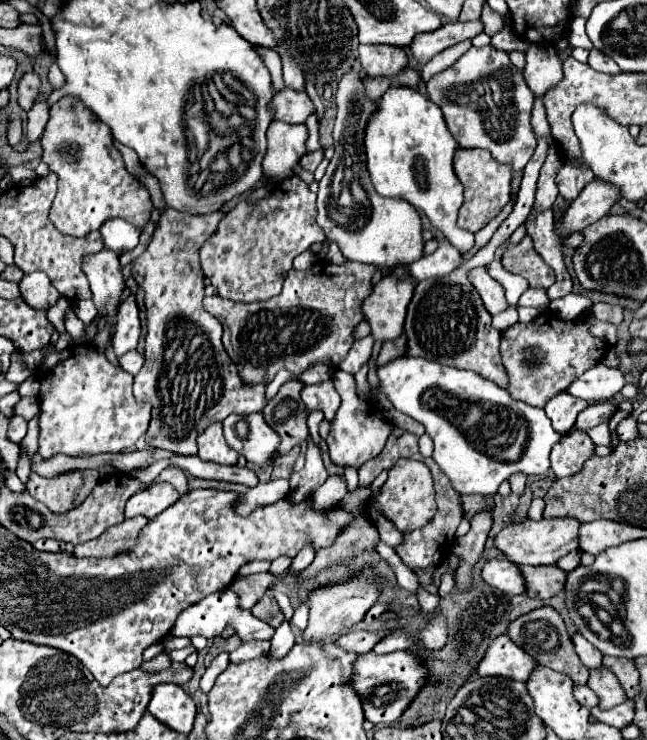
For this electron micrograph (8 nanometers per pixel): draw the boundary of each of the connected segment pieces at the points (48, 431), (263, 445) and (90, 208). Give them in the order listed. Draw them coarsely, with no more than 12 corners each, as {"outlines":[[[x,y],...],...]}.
{"outlines":[[[91,343],[37,371],[37,455],[119,453],[147,431],[133,375]],[[261,413],[229,415],[227,443],[253,465],[273,463],[281,437]],[[81,99],[51,107],[41,145],[59,177],[49,219],[85,237],[143,231],[149,191]]]}

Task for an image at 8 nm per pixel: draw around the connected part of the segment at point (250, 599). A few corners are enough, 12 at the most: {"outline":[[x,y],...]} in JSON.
{"outline":[[253,573],[231,585],[251,609],[273,583],[269,573]]}

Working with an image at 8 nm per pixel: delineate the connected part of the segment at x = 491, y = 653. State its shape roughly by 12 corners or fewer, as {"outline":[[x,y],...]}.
{"outline":[[507,635],[489,643],[477,675],[525,681],[535,661]]}

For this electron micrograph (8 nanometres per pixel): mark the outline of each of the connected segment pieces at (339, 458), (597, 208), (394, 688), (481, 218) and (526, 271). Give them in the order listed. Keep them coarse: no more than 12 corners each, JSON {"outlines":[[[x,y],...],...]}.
{"outlines":[[[333,373],[341,409],[327,437],[335,465],[381,453],[391,423],[357,399],[353,375]],[[593,179],[567,207],[557,233],[583,231],[621,199],[613,183]],[[409,651],[365,653],[349,685],[371,723],[393,723],[425,683]],[[457,149],[465,187],[457,225],[485,227],[509,201],[513,167],[485,149]],[[533,239],[507,247],[503,267],[531,287],[547,289],[553,269],[533,249]]]}

